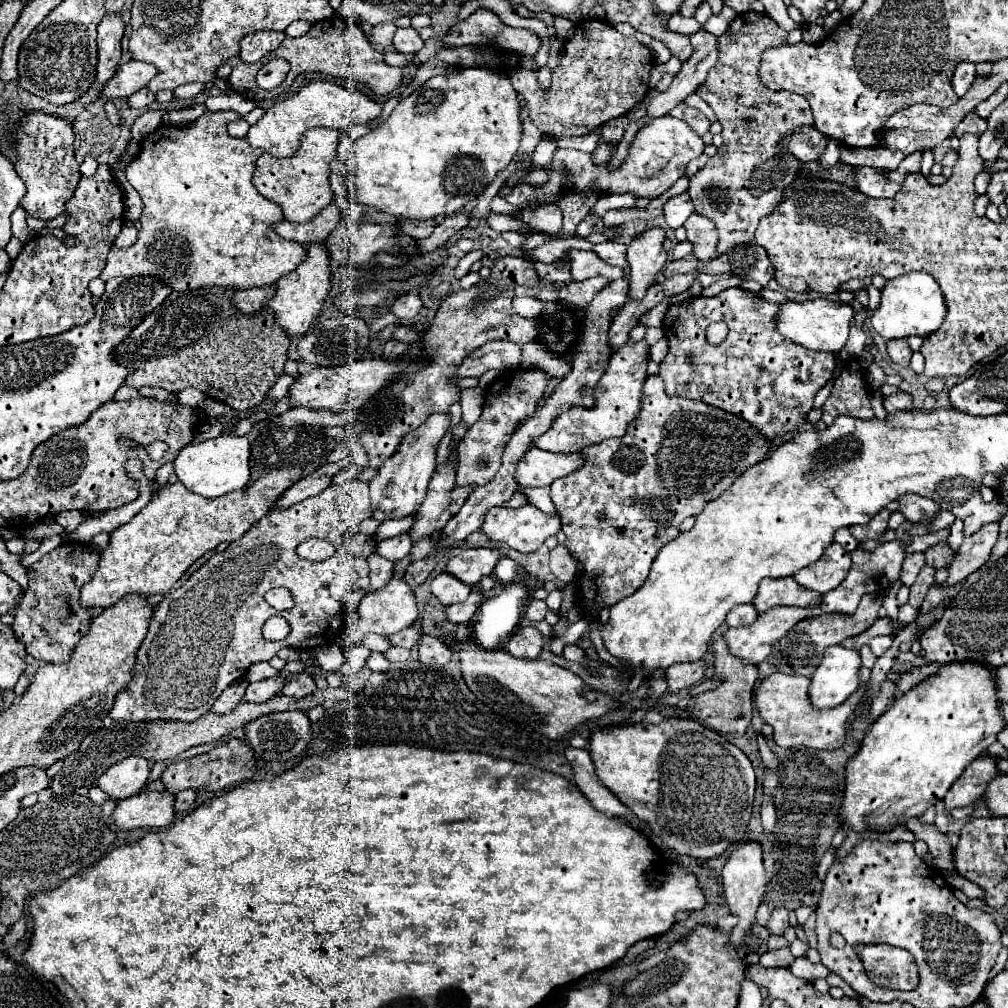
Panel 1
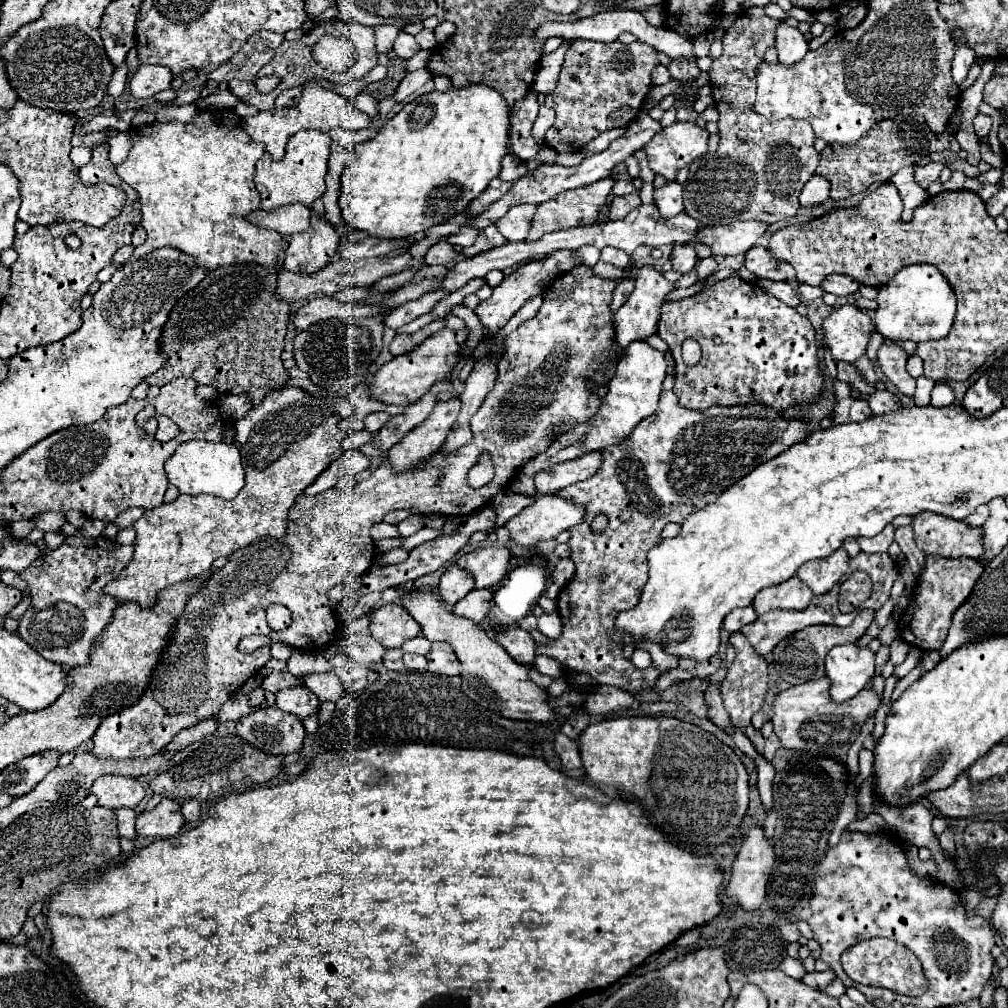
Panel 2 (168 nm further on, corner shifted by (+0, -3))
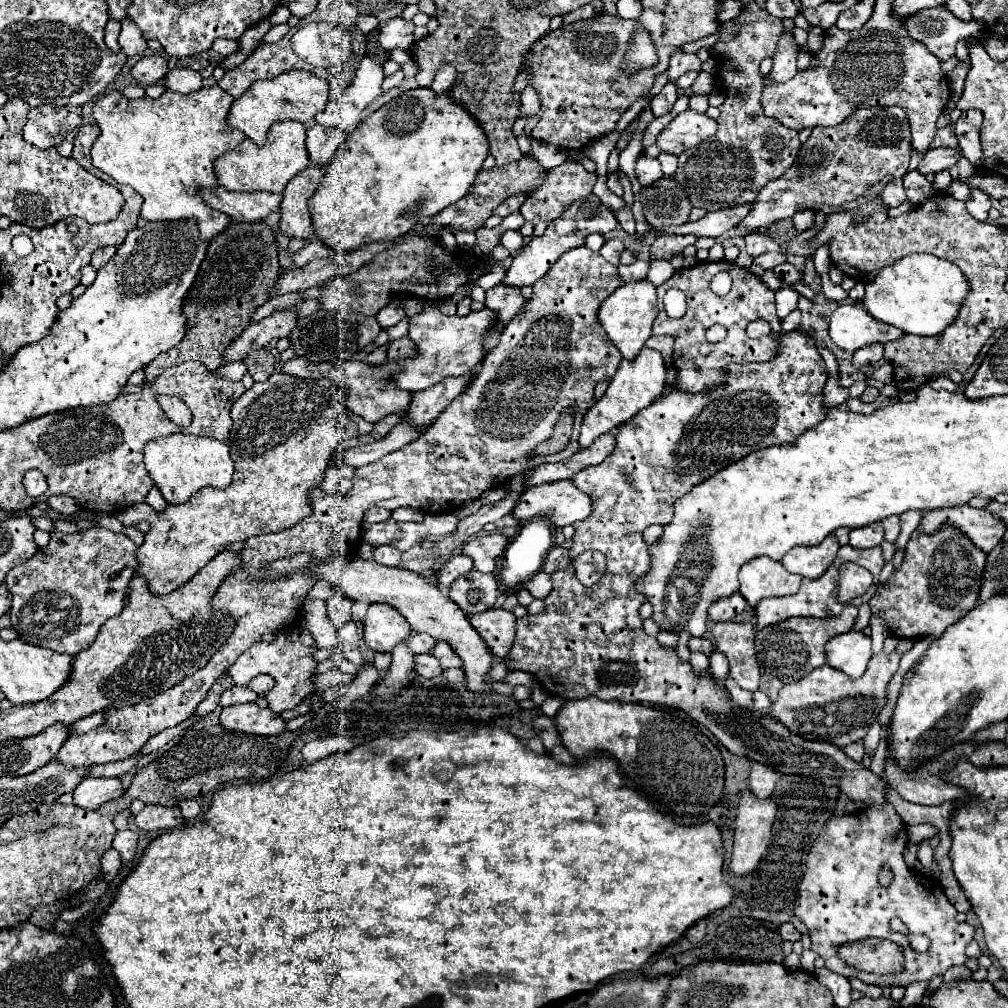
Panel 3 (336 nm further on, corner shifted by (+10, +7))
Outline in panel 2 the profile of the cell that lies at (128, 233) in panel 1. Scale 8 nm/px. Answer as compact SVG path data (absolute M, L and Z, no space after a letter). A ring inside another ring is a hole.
M124 246L124 248L120 248L120 250L114 254L112 264L114 264L114 266L124 266L124 264L132 258L132 252L134 252L134 246Z

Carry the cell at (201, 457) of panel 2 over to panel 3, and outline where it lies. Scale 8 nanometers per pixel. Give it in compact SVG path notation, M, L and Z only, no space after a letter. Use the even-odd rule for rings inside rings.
M182 432L148 442L144 448L144 464L154 484L160 488L166 502L170 504L186 502L202 486L228 488L234 472L228 444L214 438L202 438L202 436L182 434Z

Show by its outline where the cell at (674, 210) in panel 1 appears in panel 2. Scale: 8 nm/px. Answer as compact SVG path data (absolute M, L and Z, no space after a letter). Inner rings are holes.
M666 182L662 188L654 190L654 202L664 218L676 216L684 210L682 206L682 184Z

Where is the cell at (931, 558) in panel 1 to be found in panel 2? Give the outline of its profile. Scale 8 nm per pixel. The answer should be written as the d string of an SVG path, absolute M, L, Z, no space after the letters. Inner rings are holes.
M922 512L914 516L912 528L918 548L926 554L938 554L946 558L982 558L984 554L982 528L972 528L966 522Z

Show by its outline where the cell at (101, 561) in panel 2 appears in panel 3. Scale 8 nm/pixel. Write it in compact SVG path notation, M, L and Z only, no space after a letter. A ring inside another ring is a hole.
M92 526L76 534L52 530L48 546L40 548L28 562L14 566L6 574L6 586L12 594L12 628L18 632L18 638L32 646L44 646L70 656L86 650L94 642L100 626L108 618L118 616L124 606L124 590L138 566L134 550L136 544L130 538L100 526Z

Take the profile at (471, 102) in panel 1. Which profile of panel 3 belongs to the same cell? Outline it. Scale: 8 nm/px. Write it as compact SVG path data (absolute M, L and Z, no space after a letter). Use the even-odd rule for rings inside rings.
M414 88L386 102L368 116L340 146L332 158L320 188L310 200L310 212L316 234L338 254L356 250L376 240L394 240L412 230L424 218L458 202L474 184L484 158L488 156L488 136L464 104L450 94L436 94L432 88Z

